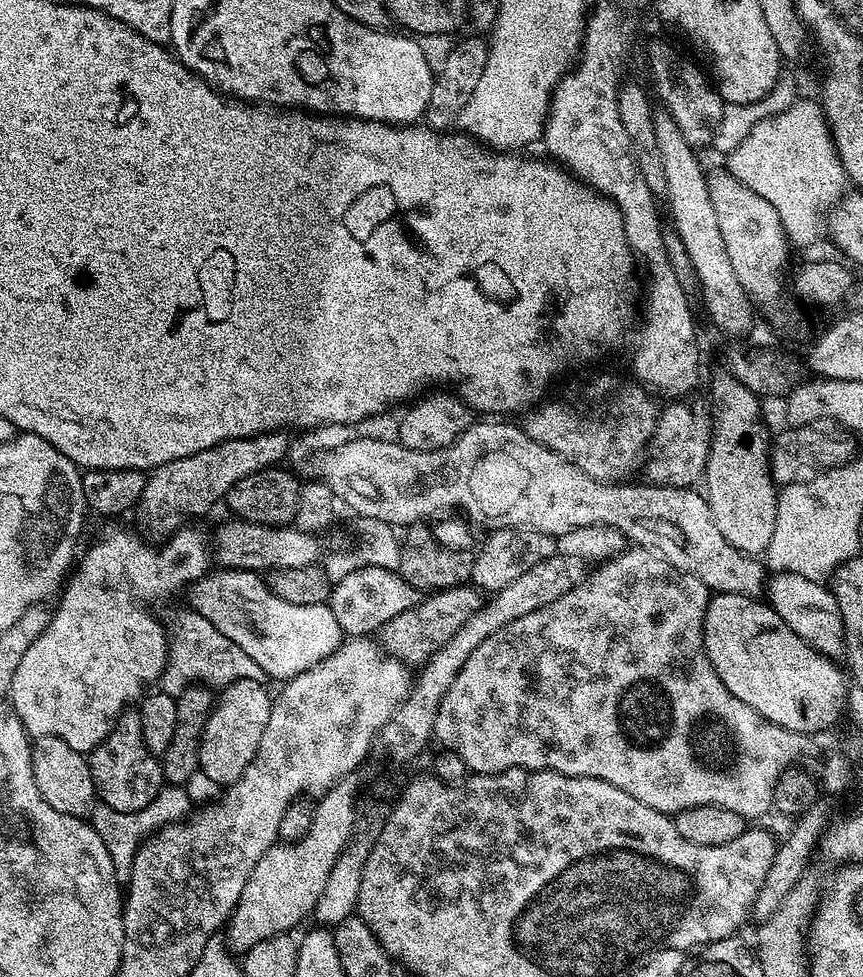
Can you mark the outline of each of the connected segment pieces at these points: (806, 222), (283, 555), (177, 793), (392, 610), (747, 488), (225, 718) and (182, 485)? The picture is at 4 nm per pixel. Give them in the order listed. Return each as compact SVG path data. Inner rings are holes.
M794 99L789 108L781 110L769 120L760 120L740 140L740 145L728 156L727 171L732 173L742 186L750 186L754 194L770 202L778 212L789 245L812 244L826 232L826 217L846 195L846 177L832 141L832 129L824 117L824 109L815 99Z
M228 518L210 536L210 552L221 569L267 574L276 568L290 570L294 566L310 566L321 559L321 537L315 532L303 532L294 526L275 528L239 518Z
M166 784L151 803L136 812L122 812L114 810L109 804L97 803L90 813L90 823L97 830L99 838L105 842L106 850L115 864L117 878L124 882L127 881L134 854L144 840L157 828L179 823L191 813L191 810L192 801L185 787Z
M359 568L346 574L332 586L330 607L338 626L348 638L368 638L379 633L390 618L398 618L402 610L410 610L418 599L417 589L411 588L399 571L382 568Z
M726 370L710 382L713 429L710 454L702 478L704 497L715 525L726 542L748 555L763 555L777 522L779 491L771 473L770 432L760 410L761 401Z
M239 680L223 689L215 701L200 747L200 770L221 786L233 784L256 757L273 702L264 686L258 680Z
M287 431L260 432L237 440L223 440L198 454L166 462L147 473L146 490L138 505L140 524L159 538L167 538L189 523L188 516L204 516L242 478L267 468L275 468L288 452Z

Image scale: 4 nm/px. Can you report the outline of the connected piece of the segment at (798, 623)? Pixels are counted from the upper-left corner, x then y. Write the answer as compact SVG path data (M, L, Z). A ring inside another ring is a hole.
M777 572L767 581L766 600L782 618L782 622L786 622L786 626L790 626L790 630L794 630L794 634L798 634L798 638L805 640L814 650L833 658L844 656L842 614L831 587L819 580L802 578L802 574Z

